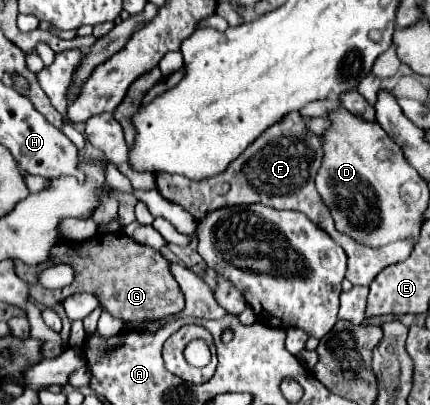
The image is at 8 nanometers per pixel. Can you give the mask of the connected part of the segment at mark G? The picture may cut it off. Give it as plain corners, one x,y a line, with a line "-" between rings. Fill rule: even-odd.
104,233
88,241
66,241
66,243
56,245
50,253
54,261
62,259
64,263
70,263
76,271
76,279
72,285
64,289
50,291
36,283
36,275
40,269
38,265
28,267
22,261
16,261
16,273
32,285
30,299
36,303
54,307
64,297
70,297
78,291
94,293
100,301
100,307
124,323
122,331
132,329
130,325
134,321
162,319
162,317
182,311
184,307
184,295
168,269
168,261
156,249
152,247
148,249
148,245
132,241
124,233

